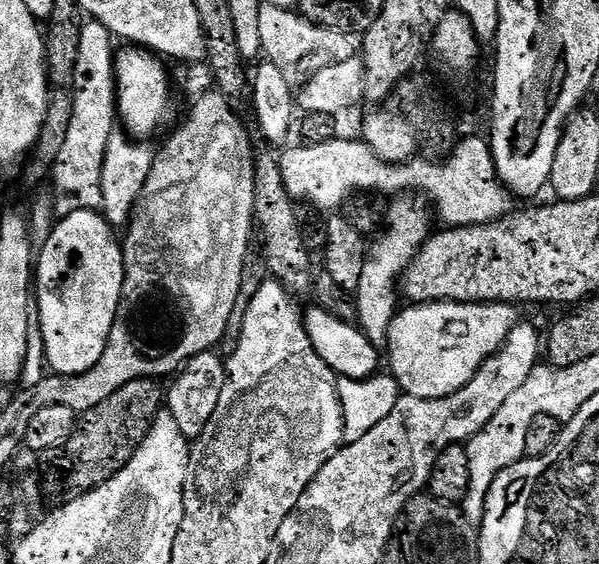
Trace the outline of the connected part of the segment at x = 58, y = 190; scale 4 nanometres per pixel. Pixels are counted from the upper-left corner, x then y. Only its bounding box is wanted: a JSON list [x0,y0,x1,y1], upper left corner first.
[50,24,117,216]

